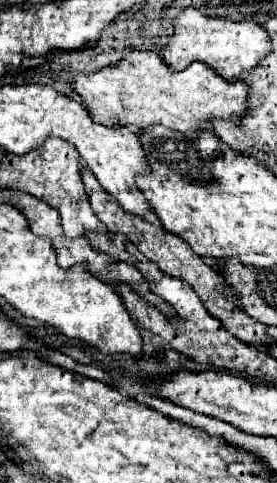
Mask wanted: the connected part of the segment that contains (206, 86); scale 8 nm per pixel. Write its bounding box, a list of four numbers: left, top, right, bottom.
[72,51,248,137]

